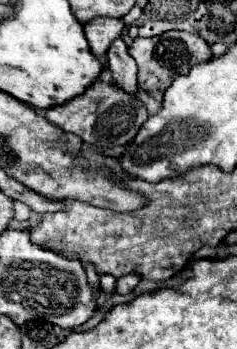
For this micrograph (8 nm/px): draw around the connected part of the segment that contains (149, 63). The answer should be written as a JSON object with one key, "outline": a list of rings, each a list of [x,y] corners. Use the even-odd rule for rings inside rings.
{"outline":[[[169,30],[153,38],[135,38],[135,42],[129,48],[129,54],[135,58],[137,68],[139,68],[139,90],[151,94],[159,102],[163,100],[165,88],[169,88],[175,76],[189,74],[189,70],[195,64],[201,64],[213,58],[209,44],[199,34],[189,34],[189,32],[179,32],[179,30]]]}

